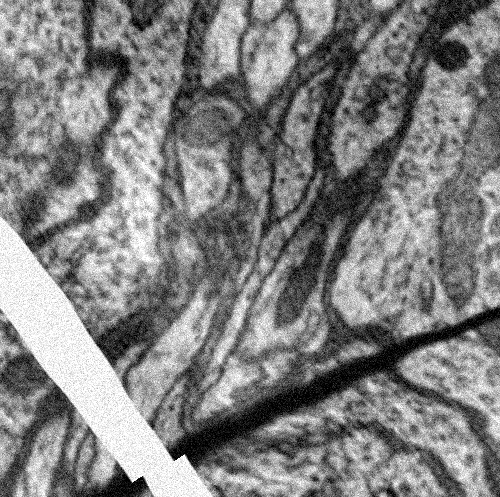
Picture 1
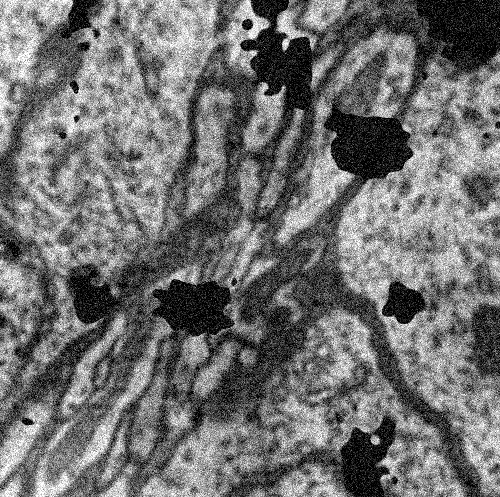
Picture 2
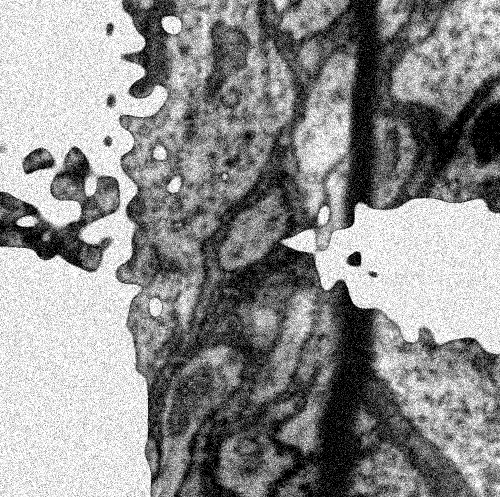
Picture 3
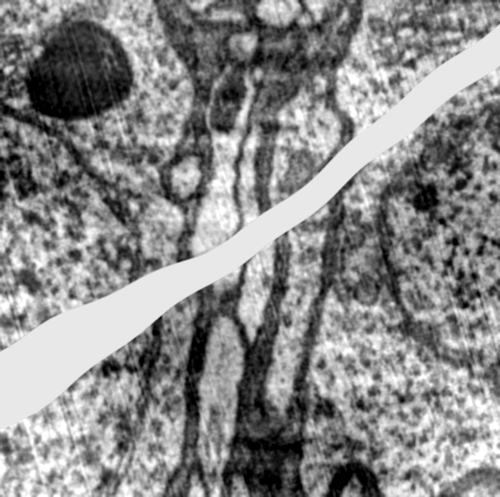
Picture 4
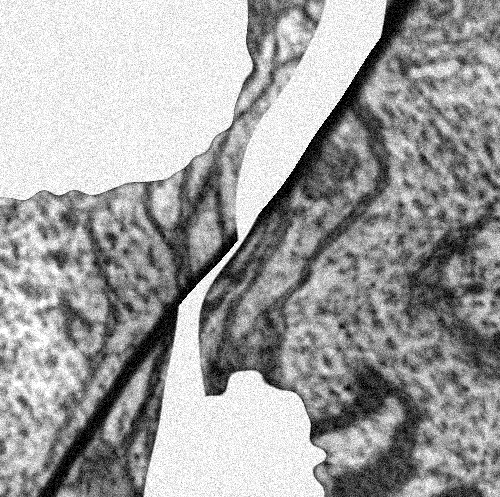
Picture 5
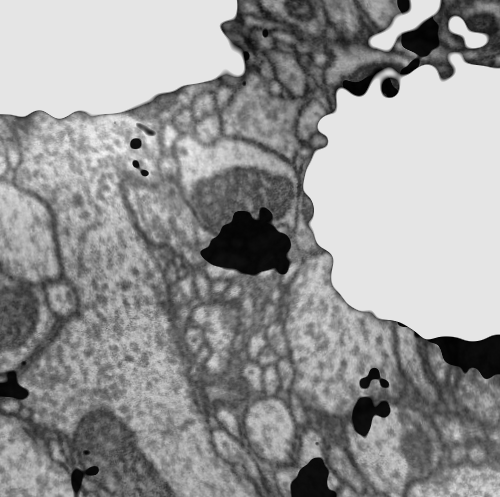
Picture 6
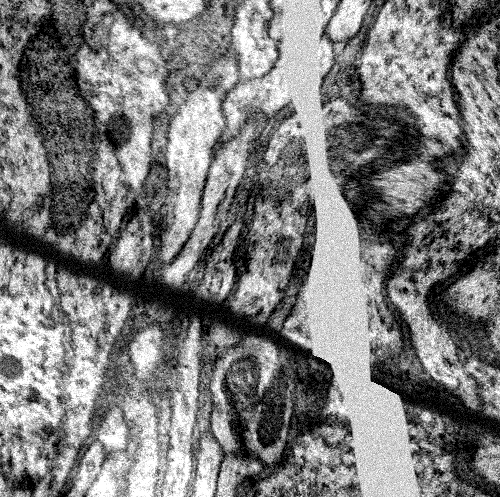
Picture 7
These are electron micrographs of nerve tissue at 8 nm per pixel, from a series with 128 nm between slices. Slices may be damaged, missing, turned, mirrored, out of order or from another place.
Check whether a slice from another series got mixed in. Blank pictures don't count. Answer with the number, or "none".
6

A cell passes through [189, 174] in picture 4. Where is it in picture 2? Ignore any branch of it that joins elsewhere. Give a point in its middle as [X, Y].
[206, 178]

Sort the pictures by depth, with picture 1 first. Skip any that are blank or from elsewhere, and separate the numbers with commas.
1, 2, 3, 7, 5, 4

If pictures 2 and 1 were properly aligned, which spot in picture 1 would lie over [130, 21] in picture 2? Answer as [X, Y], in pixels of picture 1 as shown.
[108, 68]

